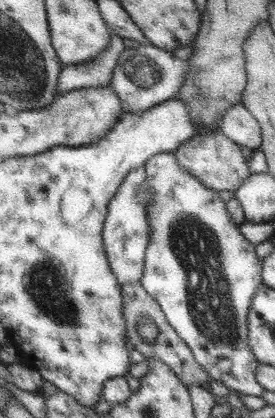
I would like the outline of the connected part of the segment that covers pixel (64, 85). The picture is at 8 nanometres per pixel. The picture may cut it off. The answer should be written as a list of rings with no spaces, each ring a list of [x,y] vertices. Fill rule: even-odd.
[[[111,30],[108,35],[109,44],[94,59],[81,64],[62,64],[57,80],[58,93],[108,85],[119,53],[124,49],[120,36]]]

